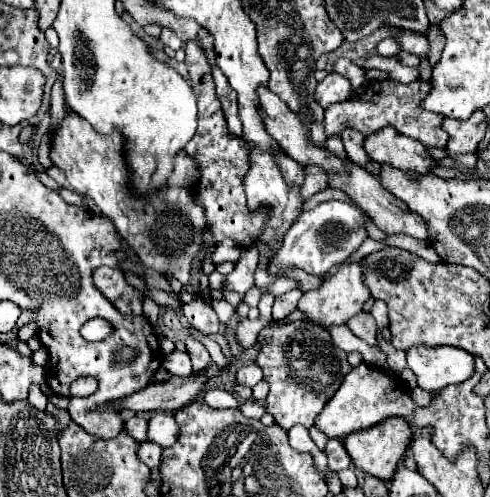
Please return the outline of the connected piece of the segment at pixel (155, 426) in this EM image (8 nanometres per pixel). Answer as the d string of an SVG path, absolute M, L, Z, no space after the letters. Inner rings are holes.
M154 413L148 421L148 441L160 445L162 449L172 447L178 439L178 423L172 413Z

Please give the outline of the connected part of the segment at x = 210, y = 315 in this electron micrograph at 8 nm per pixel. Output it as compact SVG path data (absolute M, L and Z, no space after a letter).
M196 295L190 303L184 305L184 315L186 315L188 323L204 335L218 333L218 329L220 329L220 321L218 321L216 311L200 295Z

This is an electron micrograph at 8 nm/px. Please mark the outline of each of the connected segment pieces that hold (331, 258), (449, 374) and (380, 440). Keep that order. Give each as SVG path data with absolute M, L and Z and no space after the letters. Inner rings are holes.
M326 201L310 211L302 211L300 217L292 223L288 233L282 239L280 251L272 257L268 265L270 277L286 275L288 269L304 269L310 275L324 275L330 267L344 263L366 239L364 219L358 207L342 201Z
M436 345L406 349L408 367L418 379L418 387L424 391L438 391L446 385L468 379L474 371L474 357L458 347Z
M388 419L388 423L380 423L380 427L372 427L372 431L356 431L356 435L348 435L344 439L348 447L348 455L352 457L352 463L360 467L364 473L382 479L382 481L392 481L400 461L404 459L406 451L410 449L412 441L412 427L404 423L402 419Z

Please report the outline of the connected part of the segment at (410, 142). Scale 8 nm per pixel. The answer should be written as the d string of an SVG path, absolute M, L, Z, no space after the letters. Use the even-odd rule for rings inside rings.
M384 127L376 135L366 137L364 149L378 163L386 163L400 171L426 175L436 167L436 161L428 153L426 145L406 135L400 135L394 127Z

